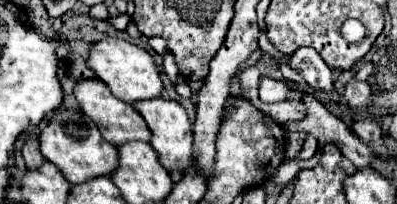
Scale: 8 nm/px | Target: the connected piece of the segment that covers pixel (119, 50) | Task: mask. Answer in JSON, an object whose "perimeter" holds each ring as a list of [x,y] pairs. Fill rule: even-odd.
{"perimeter":[[[103,38],[99,42],[93,42],[85,64],[95,72],[95,76],[99,80],[103,80],[109,86],[109,90],[119,100],[125,100],[127,104],[135,104],[137,100],[157,98],[163,94],[163,82],[161,82],[155,62],[153,62],[153,56],[147,50],[137,48],[135,44],[131,44],[127,40]]]}

